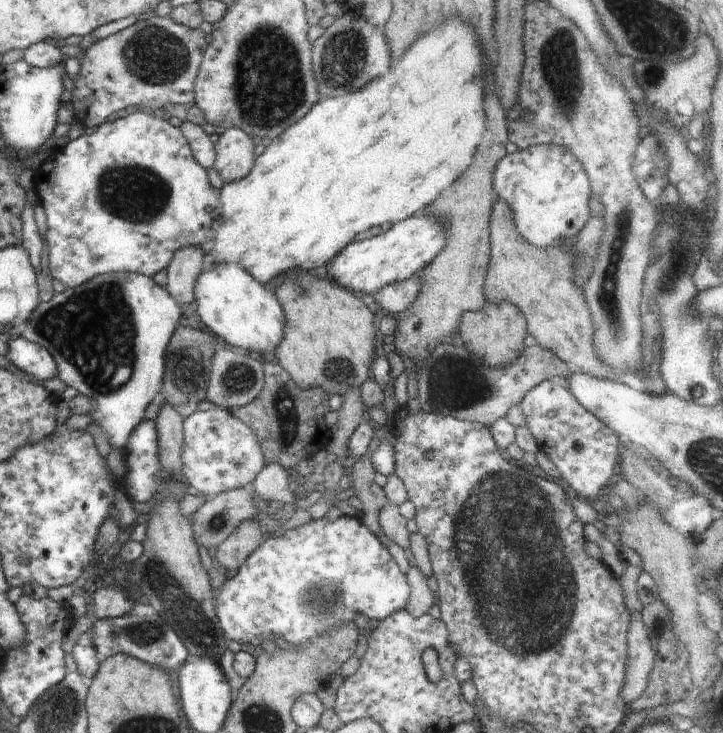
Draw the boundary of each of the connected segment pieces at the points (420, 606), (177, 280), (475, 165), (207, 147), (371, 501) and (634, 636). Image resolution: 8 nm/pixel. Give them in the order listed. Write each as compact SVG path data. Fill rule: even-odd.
M410 567L406 574L410 585L410 594L405 609L418 618L428 613L428 610L436 603L436 595L428 587L427 579L418 567Z
M184 246L176 250L166 270L168 294L179 305L194 302L194 286L205 268L206 255L201 246Z
M494 96L486 98L486 142L482 142L480 152L476 154L482 162L472 162L464 172L464 178L458 178L450 190L444 190L436 200L436 210L448 218L450 238L446 248L434 258L434 262L420 272L422 288L418 298L402 312L395 315L397 328L391 348L406 358L422 360L430 348L438 342L450 342L454 338L460 318L466 310L480 310L486 306L484 280L490 260L490 218L494 202L499 198L492 182L492 170L498 166L506 154L509 136L504 126L504 110ZM468 178L468 180L466 180ZM422 302L422 312L418 306ZM426 350L426 352L424 352Z
M187 120L179 128L188 141L196 162L206 170L212 168L216 156L215 137L211 136L207 129Z
M370 453L357 458L356 463L349 469L347 483L353 488L354 494L362 502L361 519L364 524L378 537L378 540L388 548L389 538L380 528L378 514L388 502L385 490L374 482L375 466L372 464Z
M641 612L632 614L627 629L627 664L620 698L628 706L647 690L648 675L654 668L654 649L642 624Z

